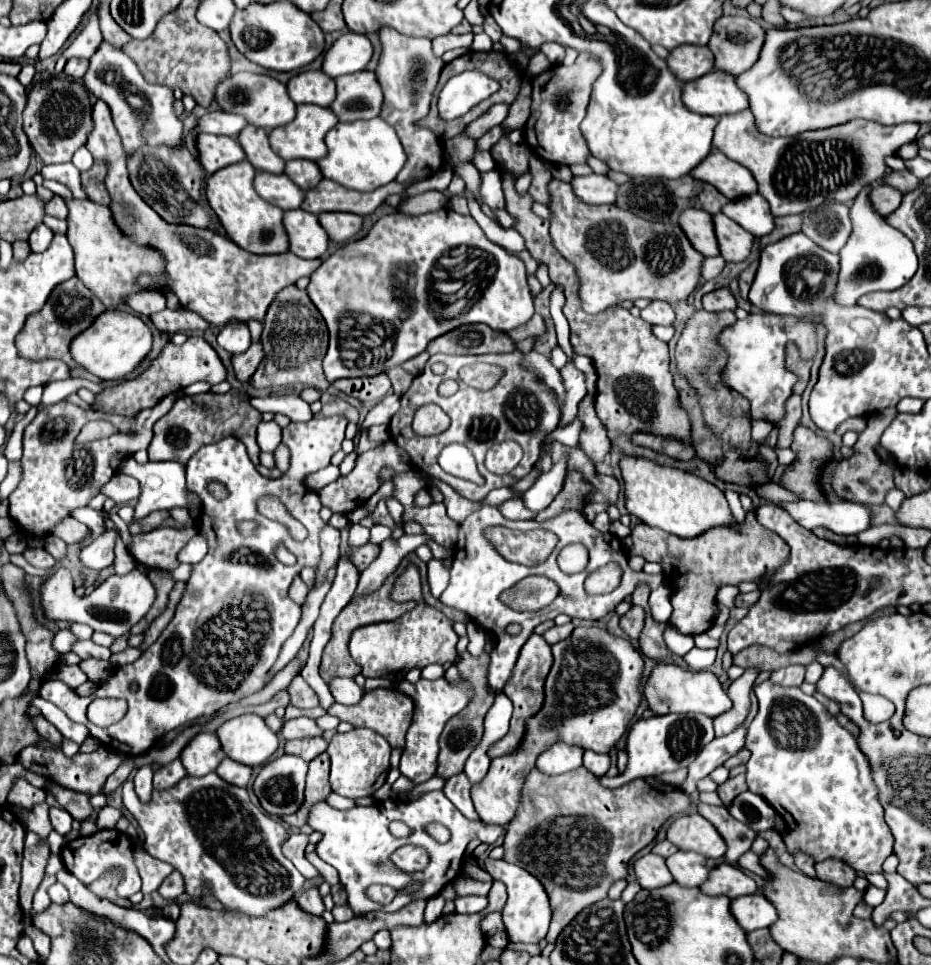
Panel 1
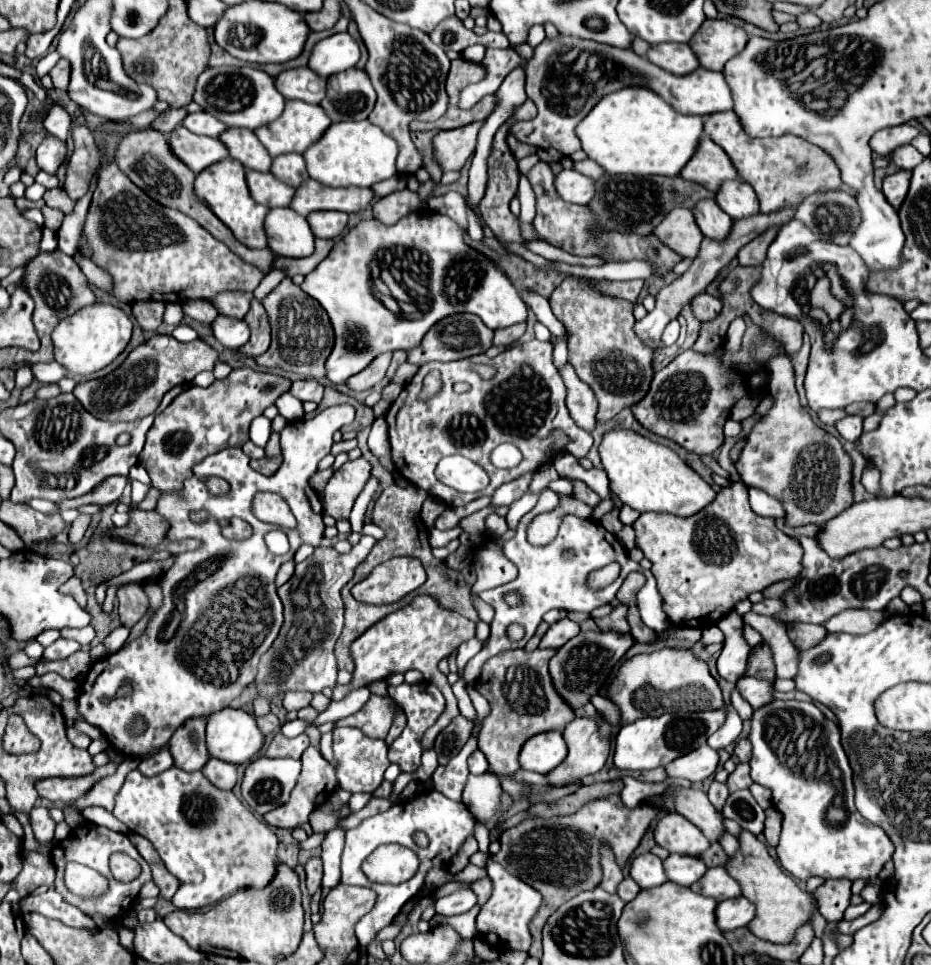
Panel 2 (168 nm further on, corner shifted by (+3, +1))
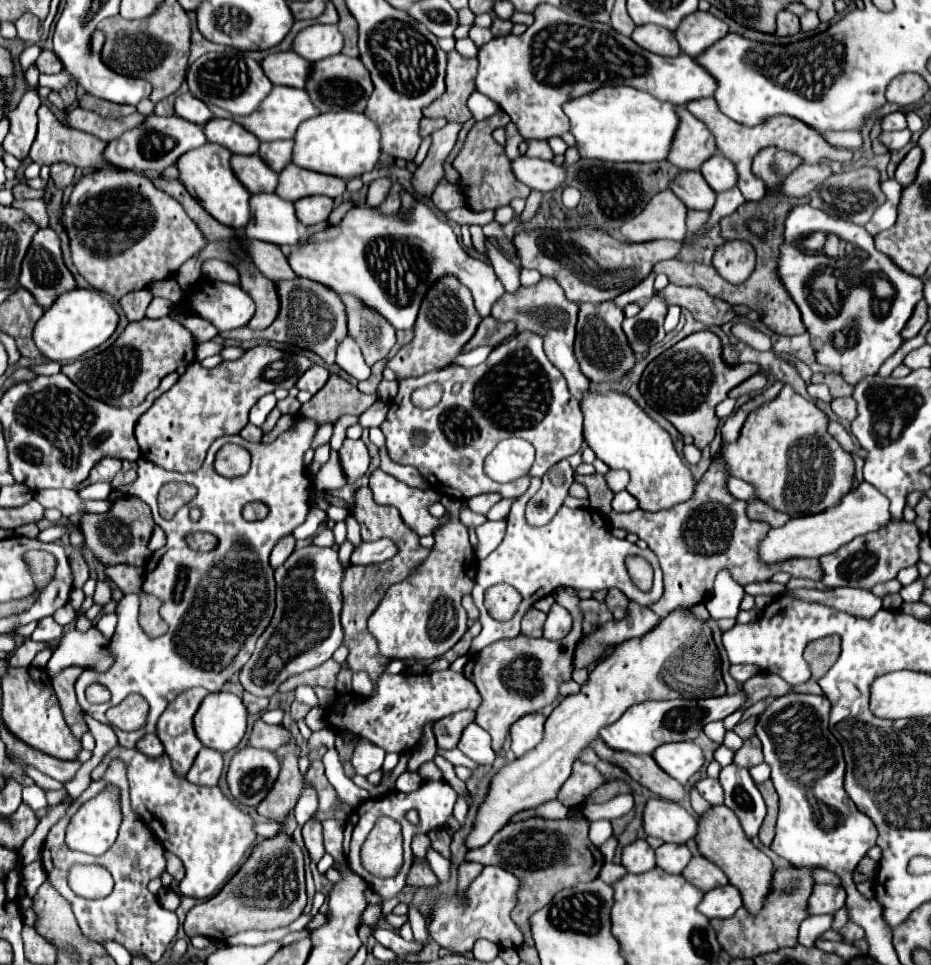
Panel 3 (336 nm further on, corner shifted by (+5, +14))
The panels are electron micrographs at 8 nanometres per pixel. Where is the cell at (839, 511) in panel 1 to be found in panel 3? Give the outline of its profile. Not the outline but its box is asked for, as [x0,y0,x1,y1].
[725,477,755,499]

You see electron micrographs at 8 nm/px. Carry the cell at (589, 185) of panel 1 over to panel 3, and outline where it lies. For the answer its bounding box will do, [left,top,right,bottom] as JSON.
[511,155,565,193]

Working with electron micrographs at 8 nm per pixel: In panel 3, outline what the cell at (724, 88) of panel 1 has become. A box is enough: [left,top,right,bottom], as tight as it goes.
[477,5,717,139]

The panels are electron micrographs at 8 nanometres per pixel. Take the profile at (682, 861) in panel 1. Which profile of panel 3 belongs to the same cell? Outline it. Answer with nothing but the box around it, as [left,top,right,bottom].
[655,843,691,873]

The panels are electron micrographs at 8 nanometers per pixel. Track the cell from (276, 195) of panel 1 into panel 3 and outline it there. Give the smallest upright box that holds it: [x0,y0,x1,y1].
[231,155,277,193]

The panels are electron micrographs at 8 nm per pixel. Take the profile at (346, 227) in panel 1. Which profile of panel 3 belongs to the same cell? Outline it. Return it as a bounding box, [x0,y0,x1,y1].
[293,195,333,227]

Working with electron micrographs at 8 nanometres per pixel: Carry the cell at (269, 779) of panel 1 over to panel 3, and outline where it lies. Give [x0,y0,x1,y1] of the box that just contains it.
[227,747,279,807]

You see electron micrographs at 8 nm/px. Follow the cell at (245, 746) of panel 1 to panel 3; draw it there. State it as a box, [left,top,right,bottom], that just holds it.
[193,693,247,753]

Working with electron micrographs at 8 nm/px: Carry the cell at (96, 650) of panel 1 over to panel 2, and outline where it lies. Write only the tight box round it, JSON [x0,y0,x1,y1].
[43,638,81,660]

